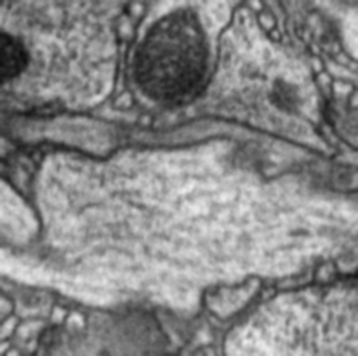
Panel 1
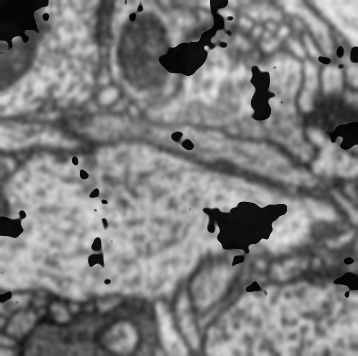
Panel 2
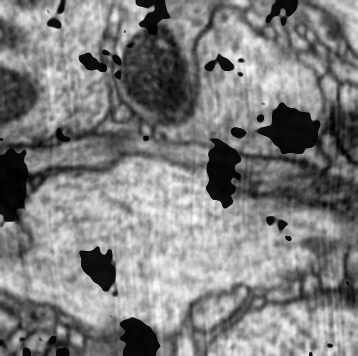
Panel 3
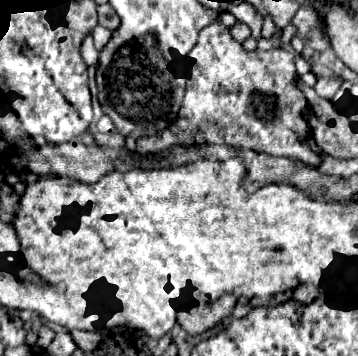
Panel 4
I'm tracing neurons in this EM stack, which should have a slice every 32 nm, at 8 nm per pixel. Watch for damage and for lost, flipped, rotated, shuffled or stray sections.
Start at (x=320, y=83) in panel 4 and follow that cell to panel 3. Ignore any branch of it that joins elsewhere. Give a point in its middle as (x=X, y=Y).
(x=349, y=97)

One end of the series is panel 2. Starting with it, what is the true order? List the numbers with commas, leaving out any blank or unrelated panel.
2, 3, 1, 4

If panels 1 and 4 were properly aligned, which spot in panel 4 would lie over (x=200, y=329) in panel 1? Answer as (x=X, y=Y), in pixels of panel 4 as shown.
(x=169, y=343)

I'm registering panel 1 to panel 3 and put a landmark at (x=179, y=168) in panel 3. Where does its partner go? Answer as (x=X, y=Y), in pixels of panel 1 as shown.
(x=178, y=151)

